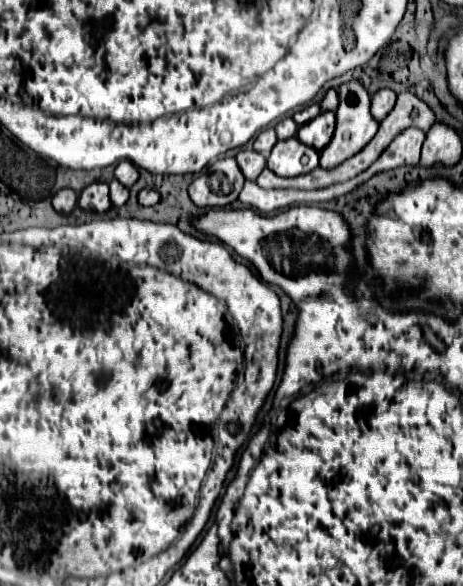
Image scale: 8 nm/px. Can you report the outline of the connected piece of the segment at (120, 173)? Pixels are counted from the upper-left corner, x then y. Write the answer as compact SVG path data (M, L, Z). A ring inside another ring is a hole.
M121 161L115 169L115 177L119 183L123 183L125 187L131 187L137 179L139 179L139 173L137 173L137 167L131 163L131 161Z

